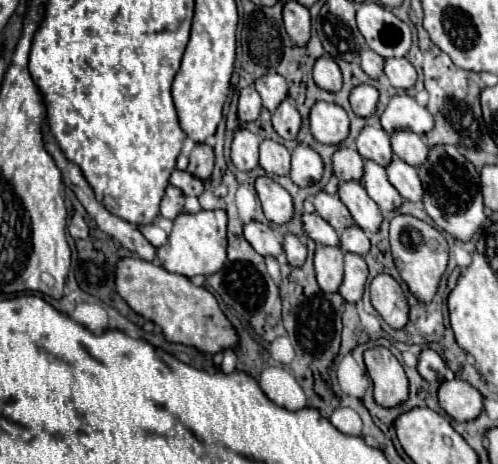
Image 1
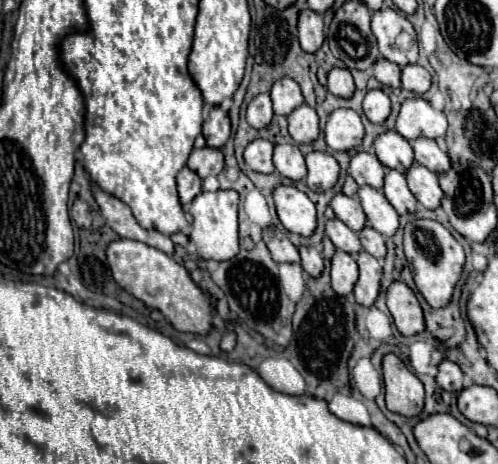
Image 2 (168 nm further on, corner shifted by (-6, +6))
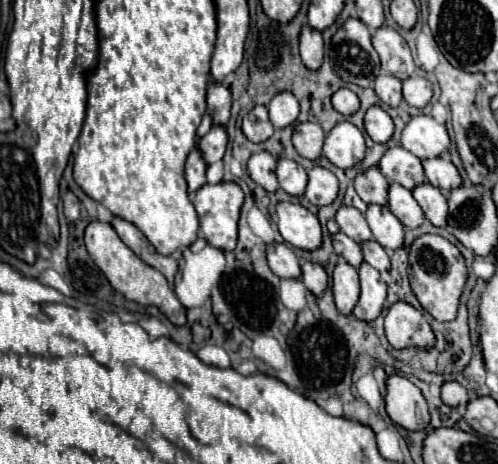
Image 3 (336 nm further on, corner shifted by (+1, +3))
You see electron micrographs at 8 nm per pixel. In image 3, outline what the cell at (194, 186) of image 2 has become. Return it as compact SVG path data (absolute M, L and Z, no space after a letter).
M191 151L187 161L185 161L185 181L187 181L187 191L193 193L205 185L205 161L201 159L199 151Z

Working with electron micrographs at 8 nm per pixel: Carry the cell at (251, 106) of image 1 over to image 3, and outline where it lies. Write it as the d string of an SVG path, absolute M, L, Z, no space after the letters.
M255 105L245 117L243 117L243 133L249 141L261 143L273 135L273 125L269 121L269 113L265 105Z

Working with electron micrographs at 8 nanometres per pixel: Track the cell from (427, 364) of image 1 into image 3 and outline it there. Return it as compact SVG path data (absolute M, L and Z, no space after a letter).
M445 381L441 385L441 399L445 405L451 405L451 407L459 407L469 401L465 387L461 387L457 381Z

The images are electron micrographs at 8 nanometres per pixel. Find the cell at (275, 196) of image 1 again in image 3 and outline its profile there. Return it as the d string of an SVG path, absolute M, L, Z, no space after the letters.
M279 201L277 207L277 227L285 243L299 249L317 249L321 245L321 225L319 219L303 205L291 201Z

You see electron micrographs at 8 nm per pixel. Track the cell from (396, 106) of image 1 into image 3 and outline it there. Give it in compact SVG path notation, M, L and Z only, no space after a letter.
M415 115L401 133L401 145L419 159L429 159L447 151L451 141L445 125L437 123L431 115Z

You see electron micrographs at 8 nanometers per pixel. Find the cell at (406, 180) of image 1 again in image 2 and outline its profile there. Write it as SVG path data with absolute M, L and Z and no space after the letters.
M414 164L408 172L406 172L406 180L408 180L408 188L410 192L416 196L416 200L426 206L428 210L436 210L440 206L440 200L444 196L440 184L438 184L438 176L434 172L430 172L428 168Z

